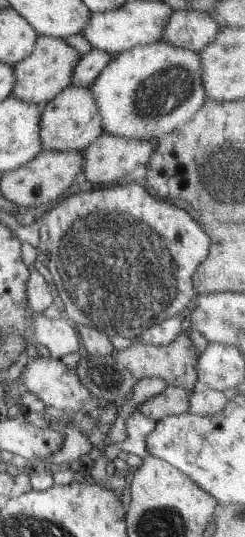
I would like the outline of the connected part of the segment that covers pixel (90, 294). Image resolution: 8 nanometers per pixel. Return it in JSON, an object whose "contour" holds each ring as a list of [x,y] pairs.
{"contour":[[[130,181],[118,186],[113,184],[111,188],[109,188],[109,185],[100,186],[100,188],[93,187],[89,189],[88,192],[82,191],[81,188],[81,190],[79,189],[74,195],[65,195],[59,200],[58,206],[48,212],[44,214],[39,213],[36,224],[34,221],[34,226],[38,228],[38,236],[36,236],[36,228],[34,228],[34,232],[32,232],[32,228],[30,228],[28,224],[28,228],[22,228],[22,230],[20,230],[18,238],[20,238],[22,232],[24,232],[25,242],[29,242],[37,249],[39,260],[49,269],[50,276],[53,276],[53,280],[48,280],[48,284],[57,285],[62,304],[64,304],[63,315],[68,318],[75,327],[89,326],[91,329],[97,329],[97,332],[106,333],[109,337],[117,335],[119,337],[138,339],[140,334],[146,332],[146,330],[150,330],[151,326],[174,316],[181,316],[184,312],[187,312],[196,296],[196,290],[193,287],[192,280],[193,274],[196,272],[198,265],[206,260],[212,244],[210,238],[208,238],[208,234],[200,228],[200,224],[198,224],[196,220],[192,220],[192,216],[188,216],[184,210],[174,208],[174,206],[175,205],[170,204],[168,201],[164,201],[150,193],[140,181]]]}

